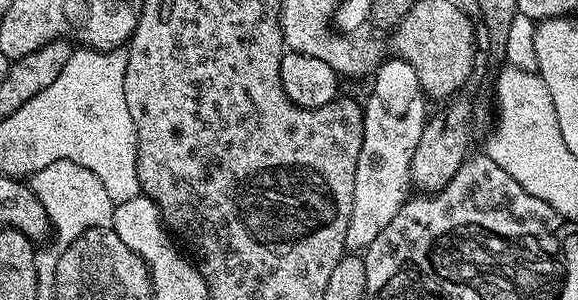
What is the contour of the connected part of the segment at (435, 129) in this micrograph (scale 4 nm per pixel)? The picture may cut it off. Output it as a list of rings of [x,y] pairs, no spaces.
[[[455,96],[450,99],[439,111],[432,113],[425,124],[425,132],[421,132],[421,141],[413,152],[413,164],[411,165],[411,180],[416,191],[425,194],[435,194],[461,168],[461,164],[469,157],[467,149],[471,146],[472,123],[472,99],[470,97]]]

